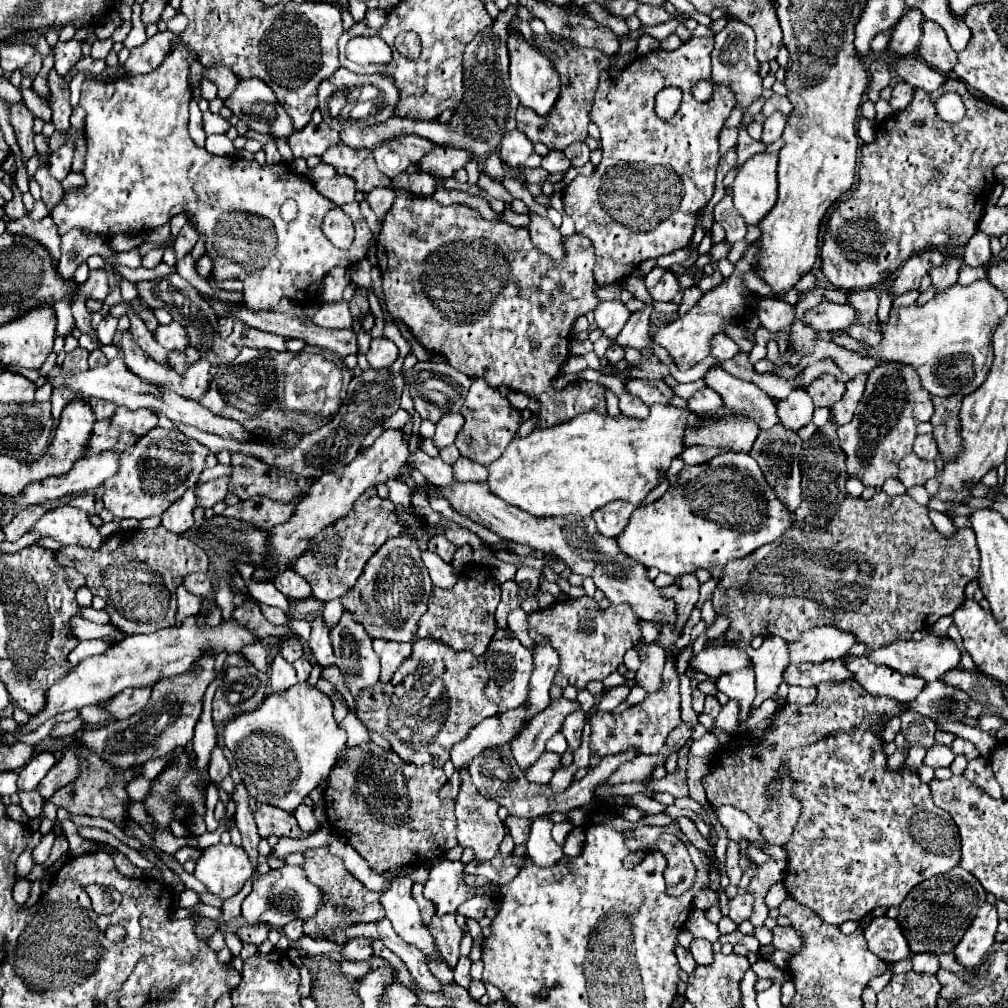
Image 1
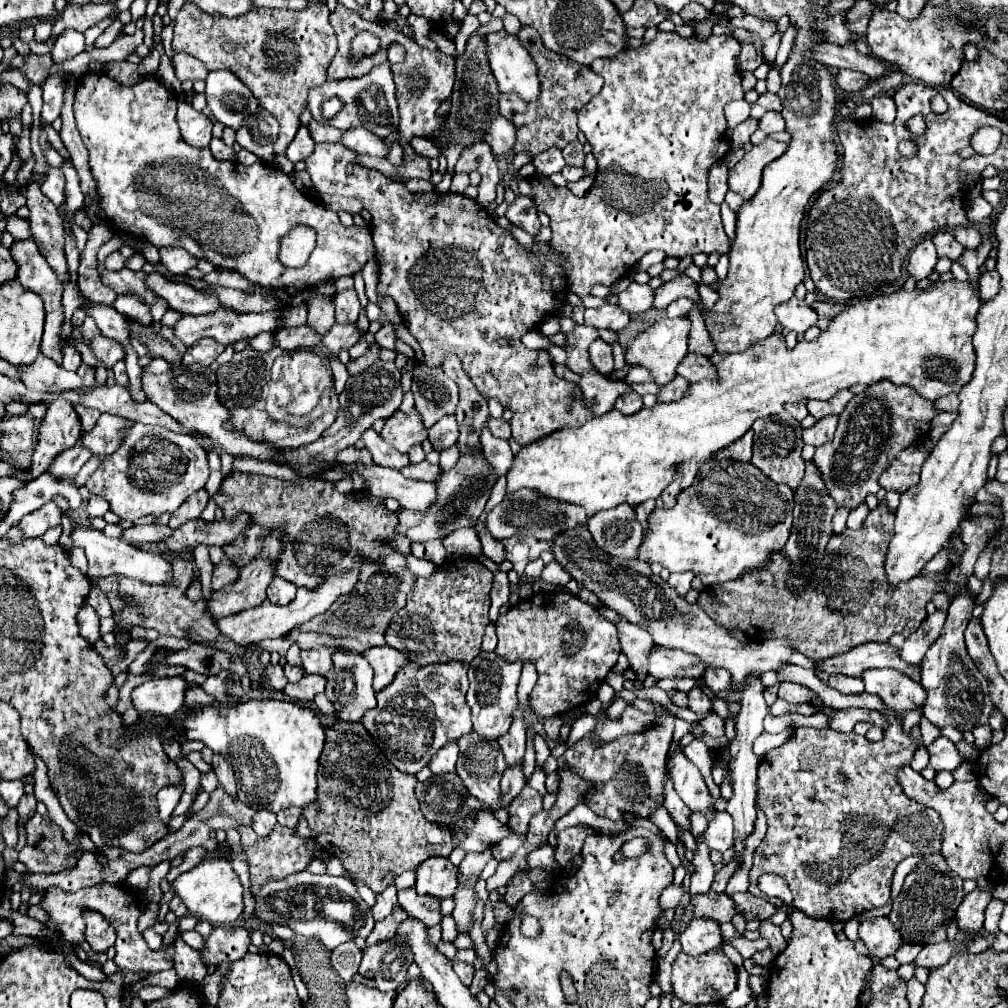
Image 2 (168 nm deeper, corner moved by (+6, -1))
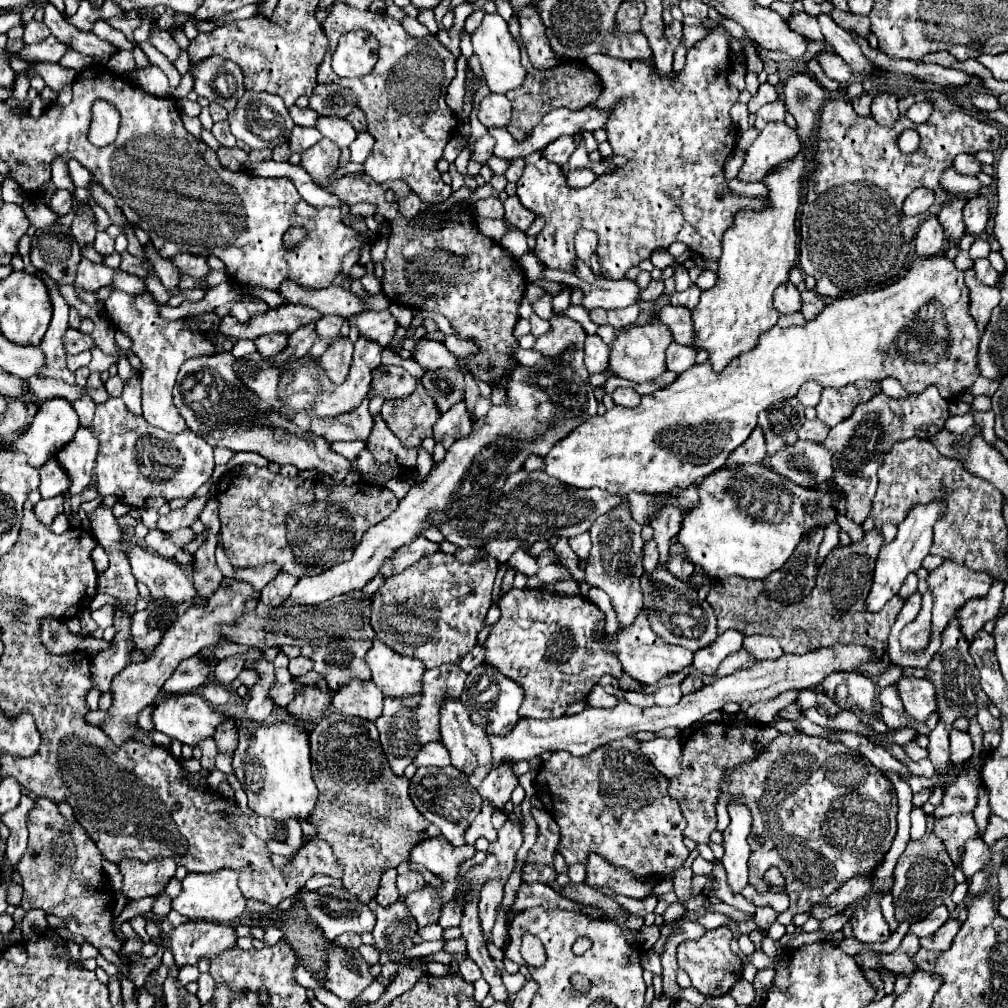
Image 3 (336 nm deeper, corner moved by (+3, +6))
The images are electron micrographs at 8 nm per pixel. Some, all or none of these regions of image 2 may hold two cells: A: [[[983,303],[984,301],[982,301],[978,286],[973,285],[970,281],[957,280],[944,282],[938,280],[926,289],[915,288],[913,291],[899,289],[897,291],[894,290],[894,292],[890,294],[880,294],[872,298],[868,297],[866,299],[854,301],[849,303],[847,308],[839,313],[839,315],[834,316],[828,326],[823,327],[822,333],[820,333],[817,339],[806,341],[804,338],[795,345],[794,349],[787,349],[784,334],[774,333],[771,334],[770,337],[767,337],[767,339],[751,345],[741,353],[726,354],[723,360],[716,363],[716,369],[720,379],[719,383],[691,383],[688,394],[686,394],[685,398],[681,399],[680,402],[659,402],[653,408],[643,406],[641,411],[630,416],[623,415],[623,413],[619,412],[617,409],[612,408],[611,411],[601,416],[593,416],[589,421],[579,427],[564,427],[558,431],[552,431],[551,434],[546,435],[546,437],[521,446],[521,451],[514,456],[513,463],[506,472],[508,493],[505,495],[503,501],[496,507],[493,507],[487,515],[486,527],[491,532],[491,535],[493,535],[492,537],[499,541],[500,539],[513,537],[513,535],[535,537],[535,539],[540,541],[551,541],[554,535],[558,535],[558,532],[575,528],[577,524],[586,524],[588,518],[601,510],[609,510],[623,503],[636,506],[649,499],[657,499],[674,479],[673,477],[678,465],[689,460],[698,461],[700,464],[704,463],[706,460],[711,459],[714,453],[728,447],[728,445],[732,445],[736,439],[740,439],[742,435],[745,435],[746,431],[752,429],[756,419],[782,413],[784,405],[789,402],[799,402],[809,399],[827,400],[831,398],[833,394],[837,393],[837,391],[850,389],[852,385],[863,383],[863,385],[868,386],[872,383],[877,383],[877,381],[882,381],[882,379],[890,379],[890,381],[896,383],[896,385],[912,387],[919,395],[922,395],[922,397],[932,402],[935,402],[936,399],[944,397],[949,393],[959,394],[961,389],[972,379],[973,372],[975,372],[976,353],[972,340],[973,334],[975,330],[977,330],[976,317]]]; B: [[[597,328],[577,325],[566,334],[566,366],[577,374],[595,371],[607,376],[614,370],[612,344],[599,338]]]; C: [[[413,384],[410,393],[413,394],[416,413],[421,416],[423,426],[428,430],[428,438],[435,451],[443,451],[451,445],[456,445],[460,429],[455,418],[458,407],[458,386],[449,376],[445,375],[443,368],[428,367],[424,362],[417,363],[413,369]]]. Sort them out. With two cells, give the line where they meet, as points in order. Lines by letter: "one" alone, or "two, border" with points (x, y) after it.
A: two, border (508, 493), (525, 487), (554, 501), (577, 504), (584, 511), (587, 518)
B: two, border (599, 338), (587, 349), (590, 362), (595, 370)
C: two, border (454, 414), (447, 414), (441, 417), (428, 430)

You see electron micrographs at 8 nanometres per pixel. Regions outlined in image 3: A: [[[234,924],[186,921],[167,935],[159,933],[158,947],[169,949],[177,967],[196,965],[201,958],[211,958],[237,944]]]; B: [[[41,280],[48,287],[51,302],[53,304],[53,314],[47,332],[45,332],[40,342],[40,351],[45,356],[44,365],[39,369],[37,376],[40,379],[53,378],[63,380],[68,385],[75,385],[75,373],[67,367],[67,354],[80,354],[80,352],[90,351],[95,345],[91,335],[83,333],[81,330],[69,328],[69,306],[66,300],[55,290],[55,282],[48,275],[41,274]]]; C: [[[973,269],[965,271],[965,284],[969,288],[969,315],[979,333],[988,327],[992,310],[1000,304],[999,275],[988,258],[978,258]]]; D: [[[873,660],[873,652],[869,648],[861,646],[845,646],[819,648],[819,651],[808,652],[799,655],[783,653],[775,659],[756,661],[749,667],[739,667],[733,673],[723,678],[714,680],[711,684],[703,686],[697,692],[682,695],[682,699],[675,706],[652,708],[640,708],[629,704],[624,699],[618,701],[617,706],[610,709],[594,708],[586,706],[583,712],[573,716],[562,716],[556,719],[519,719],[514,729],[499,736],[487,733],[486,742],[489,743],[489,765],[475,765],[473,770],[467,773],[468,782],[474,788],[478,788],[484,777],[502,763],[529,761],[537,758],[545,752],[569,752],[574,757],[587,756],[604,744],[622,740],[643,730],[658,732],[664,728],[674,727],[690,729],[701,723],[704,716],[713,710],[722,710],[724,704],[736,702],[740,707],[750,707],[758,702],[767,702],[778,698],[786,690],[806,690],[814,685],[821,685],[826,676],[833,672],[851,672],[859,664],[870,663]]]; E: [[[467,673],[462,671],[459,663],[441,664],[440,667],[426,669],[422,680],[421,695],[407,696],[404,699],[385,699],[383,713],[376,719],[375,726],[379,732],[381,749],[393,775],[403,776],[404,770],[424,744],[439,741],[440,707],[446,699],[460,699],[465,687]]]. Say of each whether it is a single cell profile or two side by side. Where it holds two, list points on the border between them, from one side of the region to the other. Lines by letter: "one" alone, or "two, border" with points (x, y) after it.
A: one
B: two, border (68, 326), (62, 336), (63, 347), (67, 353)
C: two, border (973, 269), (975, 277), (981, 283), (997, 286)
D: one
E: one

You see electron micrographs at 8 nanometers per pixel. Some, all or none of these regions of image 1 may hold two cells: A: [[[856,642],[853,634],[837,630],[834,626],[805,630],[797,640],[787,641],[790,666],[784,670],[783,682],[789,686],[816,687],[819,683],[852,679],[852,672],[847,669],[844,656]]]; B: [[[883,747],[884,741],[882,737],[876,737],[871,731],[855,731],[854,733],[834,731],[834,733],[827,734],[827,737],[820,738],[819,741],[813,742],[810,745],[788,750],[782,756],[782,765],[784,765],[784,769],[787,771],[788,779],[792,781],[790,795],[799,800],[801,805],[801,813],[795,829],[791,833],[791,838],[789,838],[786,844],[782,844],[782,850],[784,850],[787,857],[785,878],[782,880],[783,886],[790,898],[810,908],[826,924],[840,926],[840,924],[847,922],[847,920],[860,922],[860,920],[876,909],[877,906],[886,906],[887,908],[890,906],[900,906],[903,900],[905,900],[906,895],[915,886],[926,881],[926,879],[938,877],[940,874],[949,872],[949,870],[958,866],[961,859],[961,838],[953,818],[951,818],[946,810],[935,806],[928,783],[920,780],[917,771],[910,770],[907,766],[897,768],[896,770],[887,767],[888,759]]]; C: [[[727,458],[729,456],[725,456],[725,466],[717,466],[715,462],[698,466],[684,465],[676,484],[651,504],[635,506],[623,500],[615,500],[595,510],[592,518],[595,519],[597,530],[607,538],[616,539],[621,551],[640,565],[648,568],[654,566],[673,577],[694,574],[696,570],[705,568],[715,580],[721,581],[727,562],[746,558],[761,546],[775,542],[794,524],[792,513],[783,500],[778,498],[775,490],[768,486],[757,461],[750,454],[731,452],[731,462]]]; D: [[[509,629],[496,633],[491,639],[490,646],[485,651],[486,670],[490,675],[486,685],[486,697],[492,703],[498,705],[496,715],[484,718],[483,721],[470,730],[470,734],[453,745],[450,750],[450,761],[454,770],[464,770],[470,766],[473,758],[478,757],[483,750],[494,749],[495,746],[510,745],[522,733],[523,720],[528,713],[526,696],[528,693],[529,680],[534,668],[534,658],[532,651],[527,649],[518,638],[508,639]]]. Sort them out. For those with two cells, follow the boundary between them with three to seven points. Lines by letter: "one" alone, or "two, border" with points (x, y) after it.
A: two, border (844, 659), (826, 659), (820, 662), (804, 662), (790, 666)
B: one
C: two, border (636, 506), (629, 516), (626, 526), (616, 539)
D: two, border (525, 703), (523, 702), (517, 707), (496, 715)

